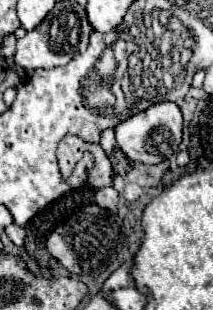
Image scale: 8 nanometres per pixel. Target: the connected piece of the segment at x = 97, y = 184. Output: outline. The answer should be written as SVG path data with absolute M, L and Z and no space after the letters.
M85 144L85 150L89 150L93 154L93 168L89 170L87 182L93 188L103 188L103 186L111 186L111 176L113 176L113 168L111 162L105 154L105 150L99 144Z

